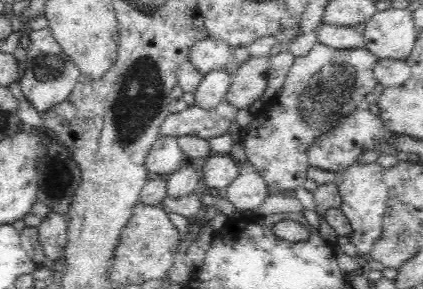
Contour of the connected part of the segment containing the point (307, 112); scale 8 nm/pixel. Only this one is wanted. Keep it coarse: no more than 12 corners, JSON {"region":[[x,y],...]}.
{"region":[[318,40],[243,128],[271,195],[309,148],[366,105],[378,59]]}

